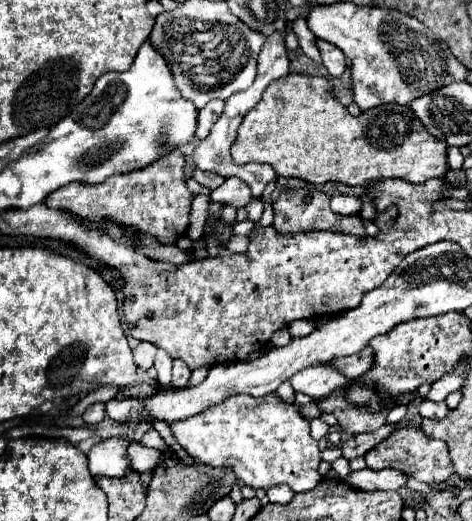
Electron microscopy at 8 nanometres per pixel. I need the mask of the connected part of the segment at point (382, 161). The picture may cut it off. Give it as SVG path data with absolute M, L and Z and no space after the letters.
M288 74L284 78L274 80L262 94L262 100L244 116L240 128L238 128L238 138L232 146L232 158L236 164L248 164L248 162L260 162L260 164L268 164L274 168L274 172L278 176L284 176L284 178L300 178L300 180L306 180L310 184L324 184L324 182L342 182L342 184L348 184L348 186L370 186L370 184L376 184L380 180L386 180L386 178L404 178L408 180L410 184L424 184L426 180L430 178L438 178L438 176L444 176L448 170L446 170L446 144L434 136L430 136L424 126L420 124L420 120L412 114L412 110L408 106L400 106L400 104L382 104L378 108L372 108L372 110L366 110L362 112L360 116L352 116L330 92L328 92L328 82L330 82L331 90L331 77L320 76L306 76L306 74Z

